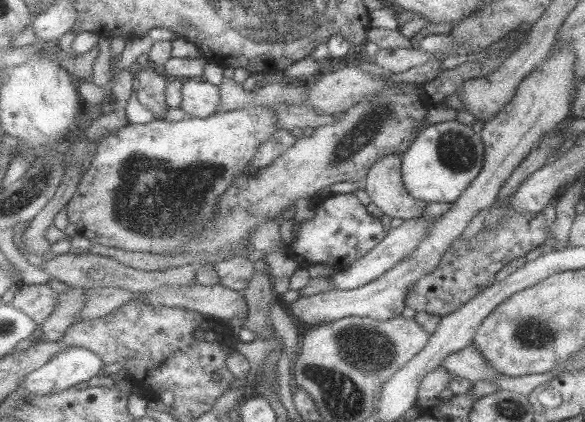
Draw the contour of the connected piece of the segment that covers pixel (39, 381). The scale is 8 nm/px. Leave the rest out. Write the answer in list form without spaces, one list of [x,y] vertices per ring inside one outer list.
[[[77,346],[61,352],[45,367],[27,375],[21,386],[41,396],[53,395],[91,381],[103,374],[103,367],[105,360],[99,352]]]

